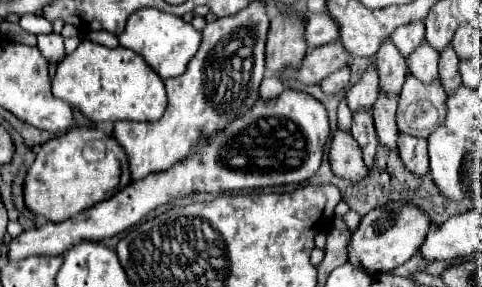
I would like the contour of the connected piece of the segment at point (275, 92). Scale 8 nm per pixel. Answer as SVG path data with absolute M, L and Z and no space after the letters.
M265 76L263 82L261 82L261 86L259 86L259 96L263 100L269 100L273 96L279 96L283 92L283 88L285 88L283 82L279 82L275 76Z

